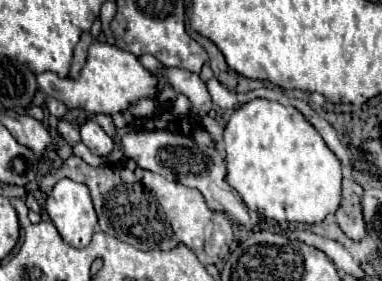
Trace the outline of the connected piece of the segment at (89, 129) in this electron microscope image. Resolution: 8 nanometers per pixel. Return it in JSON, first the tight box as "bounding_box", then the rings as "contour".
{"bounding_box":[79,120,113,156],"contour":[[[87,120],[85,124],[81,124],[79,128],[81,132],[81,142],[97,156],[105,156],[113,150],[113,140],[105,134],[105,130],[97,124],[97,122],[91,122]]]}

